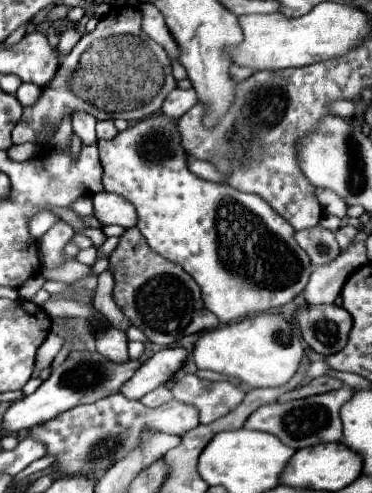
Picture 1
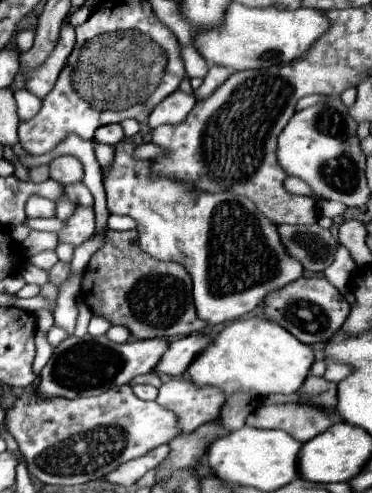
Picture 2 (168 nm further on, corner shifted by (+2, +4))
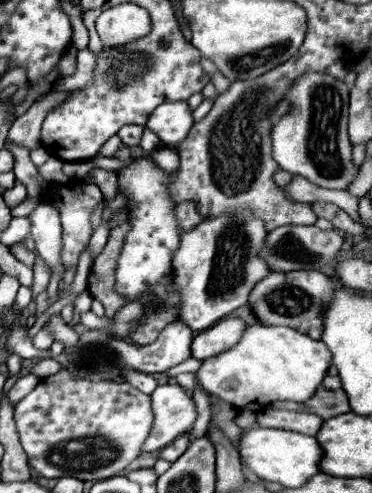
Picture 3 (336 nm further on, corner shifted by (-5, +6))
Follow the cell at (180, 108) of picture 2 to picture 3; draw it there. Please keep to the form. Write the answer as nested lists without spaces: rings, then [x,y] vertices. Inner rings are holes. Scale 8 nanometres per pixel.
[[[176,101],[176,103],[164,103],[154,113],[150,115],[146,127],[154,131],[162,143],[166,145],[176,145],[186,139],[190,127],[192,127],[192,111],[188,109],[186,101]]]

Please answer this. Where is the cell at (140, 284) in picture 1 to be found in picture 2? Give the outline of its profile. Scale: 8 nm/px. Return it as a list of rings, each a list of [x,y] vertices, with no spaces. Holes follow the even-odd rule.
[[[107,229],[105,245],[89,261],[81,301],[97,315],[103,315],[113,325],[125,325],[137,339],[155,337],[185,337],[207,327],[197,317],[193,299],[193,283],[187,269],[179,263],[159,261],[139,249],[137,231],[111,231]]]

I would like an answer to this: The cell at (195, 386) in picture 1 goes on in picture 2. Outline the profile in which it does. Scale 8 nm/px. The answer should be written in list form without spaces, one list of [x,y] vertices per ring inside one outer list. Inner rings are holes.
[[[171,379],[161,385],[157,403],[171,409],[177,419],[181,433],[195,431],[201,423],[209,423],[219,417],[227,395],[219,387],[197,387],[191,379]]]

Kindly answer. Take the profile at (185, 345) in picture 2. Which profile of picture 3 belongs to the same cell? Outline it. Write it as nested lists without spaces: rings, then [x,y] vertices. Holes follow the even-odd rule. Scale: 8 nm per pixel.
[[[226,317],[206,329],[204,333],[198,333],[192,341],[192,357],[204,361],[210,359],[212,355],[220,355],[222,351],[228,351],[234,347],[240,337],[244,335],[246,323],[238,317]]]

